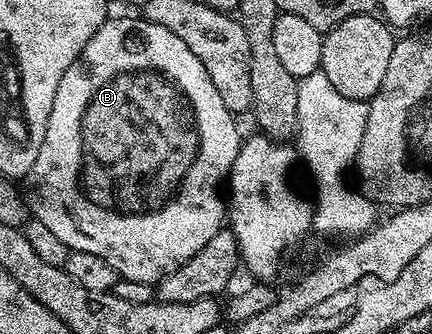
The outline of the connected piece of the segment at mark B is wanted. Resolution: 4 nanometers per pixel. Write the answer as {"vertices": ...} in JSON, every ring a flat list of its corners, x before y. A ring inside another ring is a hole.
{"vertices":[[143,16,106,17,105,22,91,36,91,40,87,40,81,57,73,61,71,68,63,72,63,80,59,80,39,152,23,179,27,187,24,196,29,203,30,215,43,220,43,224,47,224,47,228,51,228,51,232,55,232,55,236,59,236,59,240,63,240,63,244,67,244,70,250,103,256,103,260,107,260,107,264,115,268,118,276,127,280,156,284,175,273,183,264,187,264,191,256,206,249,210,245,208,242,220,232,221,226,223,230,227,206,223,201,222,191,221,194,217,191,217,185,226,181,243,141,243,134,237,131,237,122,238,119,227,108,227,104,223,104,219,92,215,92,215,84,211,84,211,76,207,76,207,68,203,68,199,56,195,56,195,52,191,52,191,48,187,48,187,44,183,44,183,40,175,36,175,32,167,32,163,24,149,22]]}

